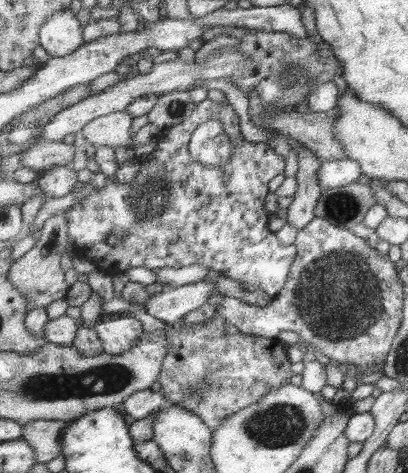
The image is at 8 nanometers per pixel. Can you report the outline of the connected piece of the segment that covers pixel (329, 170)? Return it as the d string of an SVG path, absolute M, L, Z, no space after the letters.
M346 158L338 161L322 160L319 182L323 189L344 187L362 180L364 170L356 160Z

